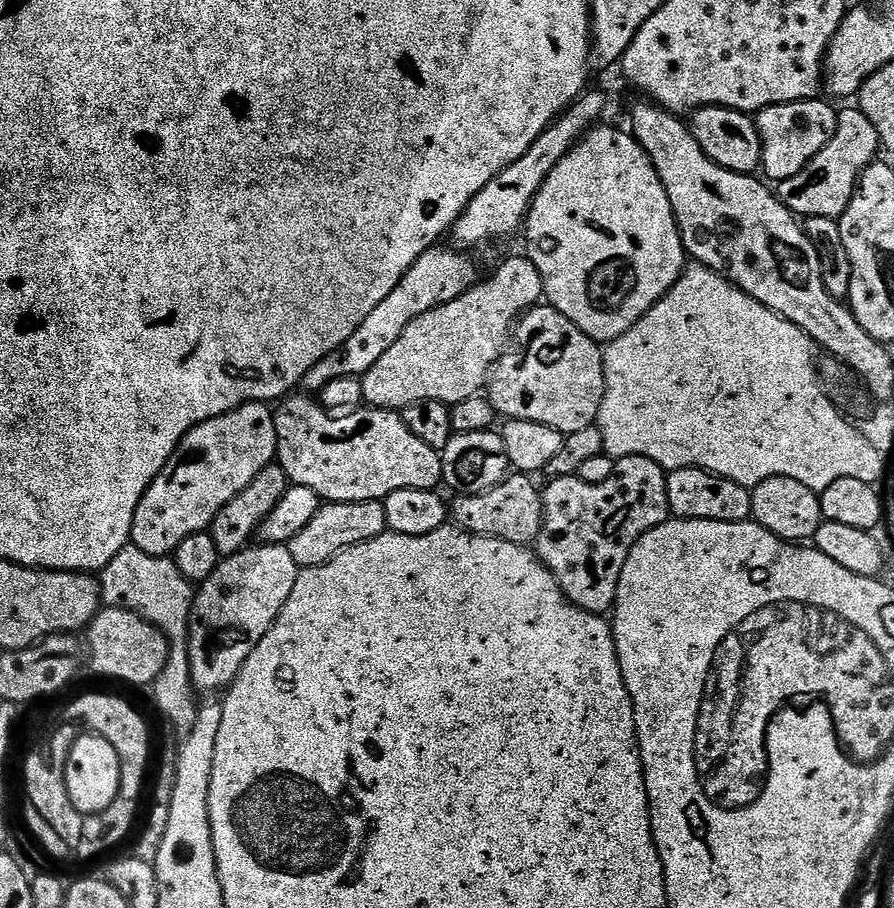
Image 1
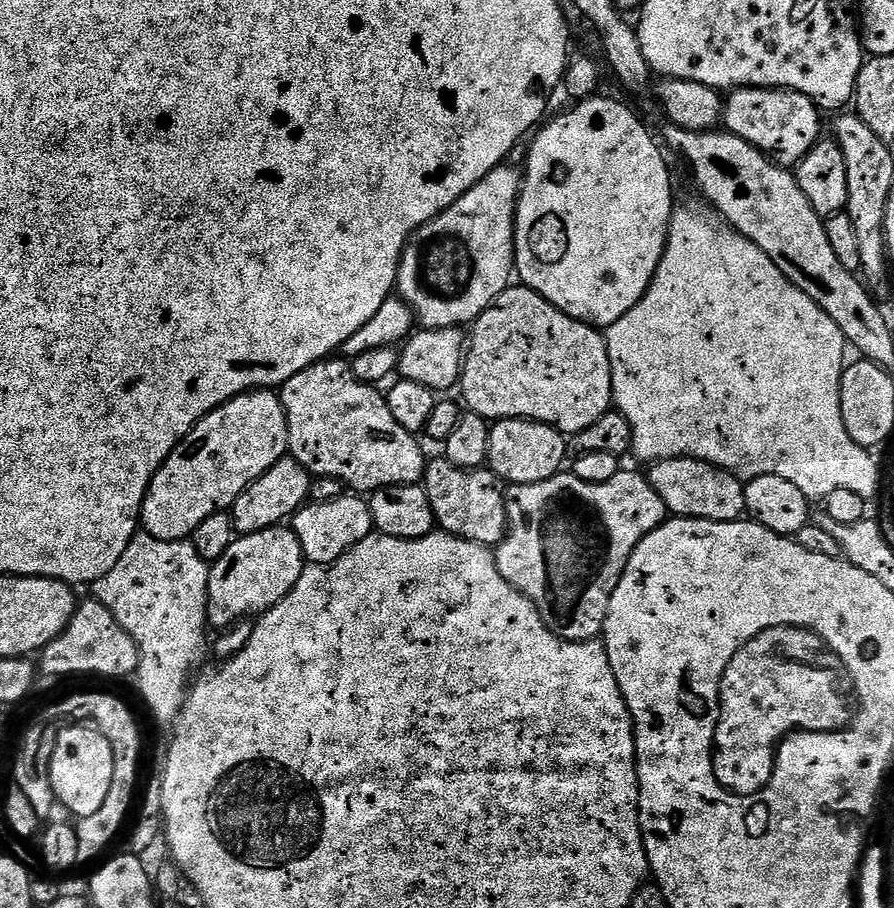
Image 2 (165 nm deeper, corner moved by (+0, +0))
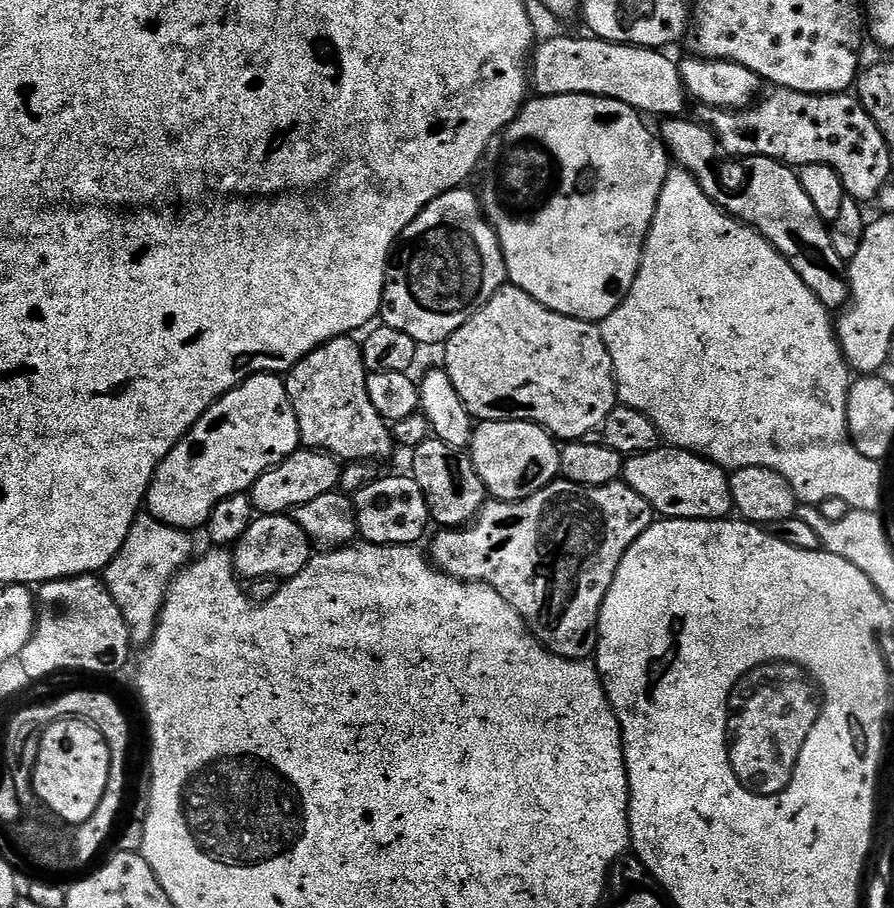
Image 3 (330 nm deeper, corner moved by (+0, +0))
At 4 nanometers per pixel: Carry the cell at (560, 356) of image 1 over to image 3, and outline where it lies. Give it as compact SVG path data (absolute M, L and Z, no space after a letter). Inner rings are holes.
M511 282L504 283L496 291L494 298L490 298L490 302L486 302L486 306L479 308L465 324L458 326L458 330L454 330L452 337L443 345L442 351L444 351L442 367L450 374L450 382L454 382L454 390L458 390L458 398L462 398L468 413L480 422L485 420L529 420L532 424L546 429L549 436L557 441L575 442L591 437L591 432L595 433L599 430L606 422L606 414L610 414L610 410L614 410L618 403L614 362L610 358L610 350L606 350L606 342L602 338L599 327L593 321L563 316L542 306L542 302L538 302L530 294L526 294L526 290L522 290Z

